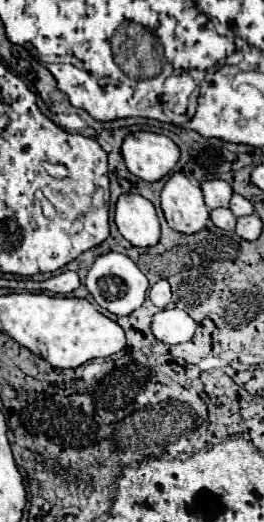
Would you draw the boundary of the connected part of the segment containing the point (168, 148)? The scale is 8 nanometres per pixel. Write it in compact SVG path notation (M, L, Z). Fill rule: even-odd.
M136 132L126 136L122 156L132 174L146 182L162 180L178 162L178 146L164 134Z

